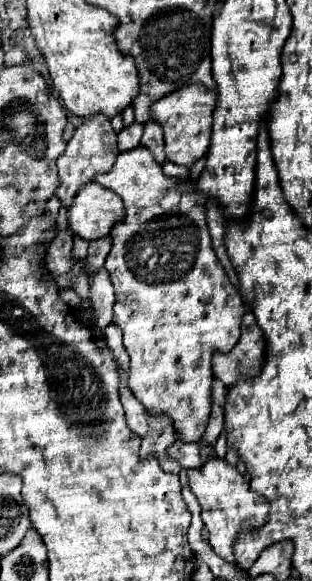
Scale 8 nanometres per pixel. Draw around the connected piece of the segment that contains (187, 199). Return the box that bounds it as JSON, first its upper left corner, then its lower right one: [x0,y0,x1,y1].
[94,146,246,442]

